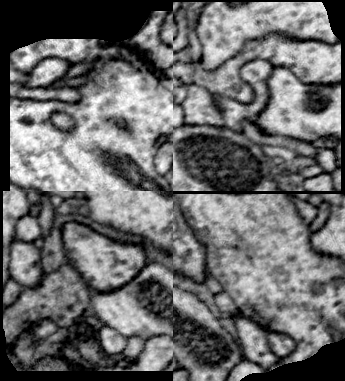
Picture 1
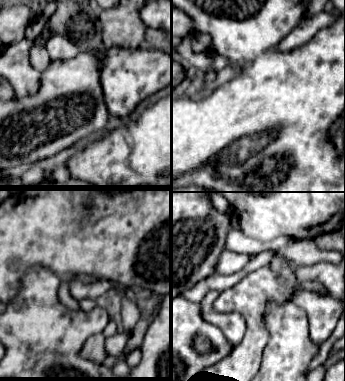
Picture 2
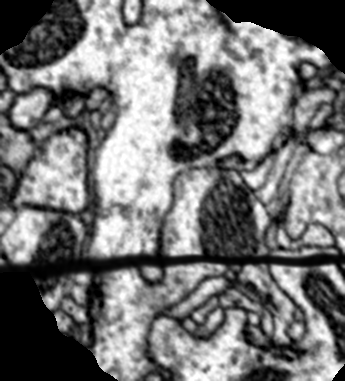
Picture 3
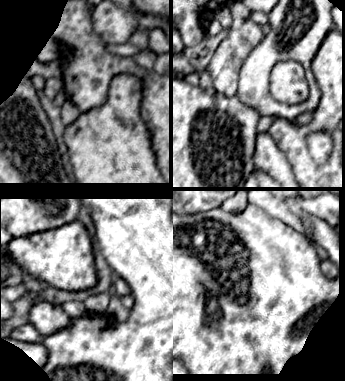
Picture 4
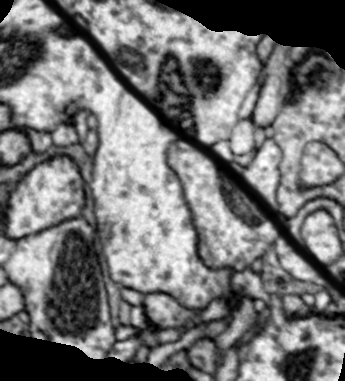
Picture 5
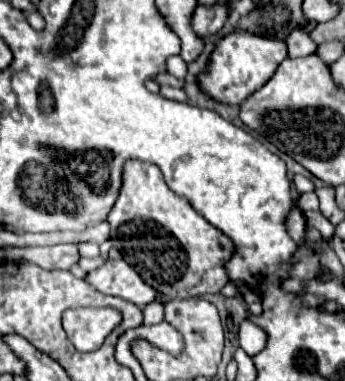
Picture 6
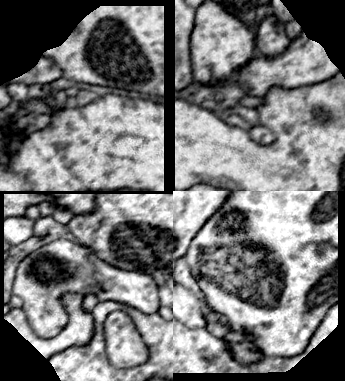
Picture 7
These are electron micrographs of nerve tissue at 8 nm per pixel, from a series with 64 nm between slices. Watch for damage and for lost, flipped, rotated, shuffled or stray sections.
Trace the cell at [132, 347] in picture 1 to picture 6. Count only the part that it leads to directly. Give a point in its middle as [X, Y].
[329, 52]

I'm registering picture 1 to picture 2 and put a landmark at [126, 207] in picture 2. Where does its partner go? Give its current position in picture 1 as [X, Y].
[212, 219]

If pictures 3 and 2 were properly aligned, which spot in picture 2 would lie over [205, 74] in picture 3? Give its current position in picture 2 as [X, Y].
[291, 142]

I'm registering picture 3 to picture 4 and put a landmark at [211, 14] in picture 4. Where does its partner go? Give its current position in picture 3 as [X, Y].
[257, 338]

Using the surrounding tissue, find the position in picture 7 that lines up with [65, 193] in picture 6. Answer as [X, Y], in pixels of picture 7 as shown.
[234, 263]

